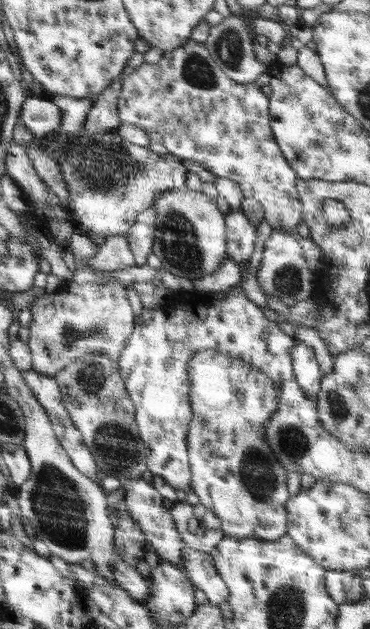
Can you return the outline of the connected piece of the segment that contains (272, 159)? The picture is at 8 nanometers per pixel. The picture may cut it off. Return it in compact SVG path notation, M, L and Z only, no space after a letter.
M189 38L185 44L175 48L175 50L164 51L164 55L155 64L143 63L137 69L122 81L122 88L117 99L117 114L121 124L133 124L143 128L147 133L150 143L163 145L171 155L178 157L180 160L195 161L207 170L211 170L217 176L229 178L233 182L239 184L242 192L247 197L254 198L263 208L264 221L277 231L291 232L295 230L298 224L303 222L302 204L296 189L298 176L296 172L287 163L283 157L279 145L275 143L273 131L271 131L271 117L269 117L269 99L259 88L255 82L237 83L225 76L215 61L210 57L209 51L204 43L199 43Z

